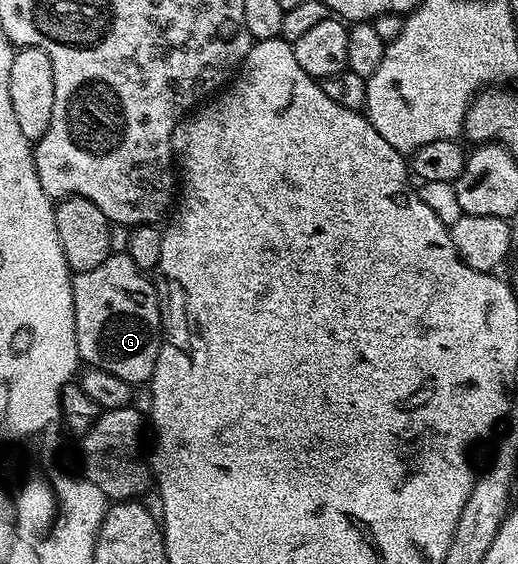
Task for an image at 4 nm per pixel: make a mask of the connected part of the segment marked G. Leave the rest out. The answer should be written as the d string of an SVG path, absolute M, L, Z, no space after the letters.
M124 251L111 252L100 267L92 267L92 271L73 274L72 295L74 296L74 330L78 344L78 356L87 366L103 369L120 379L131 383L149 382L154 374L158 352L164 340L164 309L160 304L160 293L154 290L147 274L132 263L132 259Z

